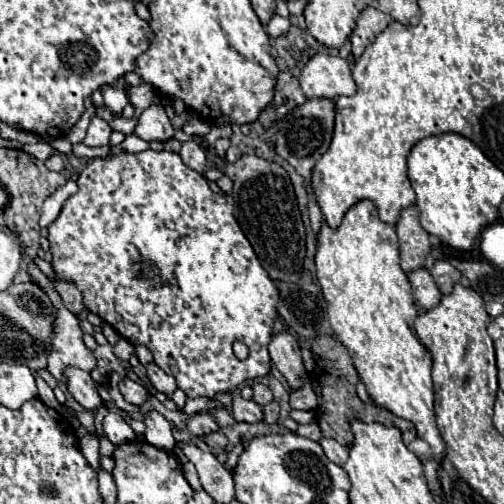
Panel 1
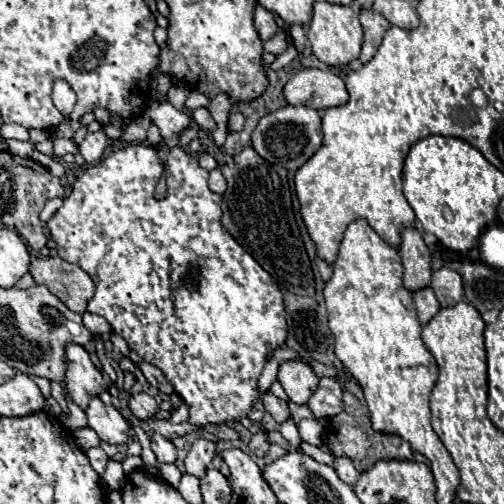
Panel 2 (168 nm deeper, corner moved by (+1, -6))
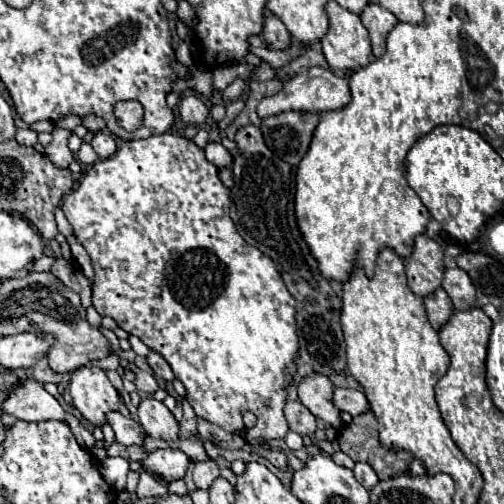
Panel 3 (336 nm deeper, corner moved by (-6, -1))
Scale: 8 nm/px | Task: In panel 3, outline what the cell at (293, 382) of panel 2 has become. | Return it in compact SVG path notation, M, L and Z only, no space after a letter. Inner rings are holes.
M317 373L305 377L297 387L301 403L315 417L323 419L325 423L329 423L331 427L341 431L345 427L345 423L341 419L341 411L333 405L333 389L335 389L333 383L325 375L317 375Z

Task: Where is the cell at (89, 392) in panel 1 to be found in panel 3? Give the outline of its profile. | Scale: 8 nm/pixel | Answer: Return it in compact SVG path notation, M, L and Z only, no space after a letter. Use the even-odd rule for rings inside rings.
M111 411L107 415L107 421L113 427L117 441L123 443L125 447L129 447L129 445L143 445L143 441L147 439L147 435L141 431L141 427L133 419L123 417L119 411Z

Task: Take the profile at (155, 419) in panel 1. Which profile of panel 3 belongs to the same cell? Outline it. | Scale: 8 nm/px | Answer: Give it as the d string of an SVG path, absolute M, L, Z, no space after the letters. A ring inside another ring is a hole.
M157 449L149 453L145 459L131 463L133 471L139 473L139 469L145 469L149 475L157 475L167 483L183 479L187 467L189 467L189 457L179 449Z

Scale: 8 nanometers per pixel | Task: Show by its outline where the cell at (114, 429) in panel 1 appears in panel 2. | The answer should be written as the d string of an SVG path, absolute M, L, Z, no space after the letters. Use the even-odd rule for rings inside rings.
M90 448L90 450L86 450L86 456L90 458L92 468L98 472L98 476L100 476L100 480L102 480L102 486L106 488L106 492L110 492L108 484L104 482L104 470L106 470L106 464L108 464L110 458L106 456L106 452L104 452L102 448Z

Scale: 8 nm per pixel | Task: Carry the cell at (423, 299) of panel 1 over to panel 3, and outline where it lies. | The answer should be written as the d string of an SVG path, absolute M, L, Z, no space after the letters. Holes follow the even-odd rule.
M437 289L435 293L427 295L423 301L425 301L429 323L433 325L435 331L439 331L449 321L451 313L453 313L453 303L451 303L449 295L443 289Z

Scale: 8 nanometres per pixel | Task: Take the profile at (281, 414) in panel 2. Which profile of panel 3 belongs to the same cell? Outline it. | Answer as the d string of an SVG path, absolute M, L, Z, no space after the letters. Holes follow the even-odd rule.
M299 401L285 403L285 419L289 423L289 429L299 435L313 435L317 431L317 419Z

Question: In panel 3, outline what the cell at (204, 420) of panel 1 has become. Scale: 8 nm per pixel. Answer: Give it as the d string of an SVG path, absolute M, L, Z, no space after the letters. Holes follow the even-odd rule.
M213 459L209 461L203 461L203 463L195 463L195 469L193 469L193 481L195 481L195 487L197 489L209 489L211 483L219 477L219 467Z

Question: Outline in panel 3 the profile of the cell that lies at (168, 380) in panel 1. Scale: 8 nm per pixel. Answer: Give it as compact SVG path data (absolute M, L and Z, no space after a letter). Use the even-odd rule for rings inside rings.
M151 351L151 353L147 355L147 363L149 363L149 367L153 369L153 373L155 373L157 377L161 377L161 379L165 379L165 381L173 381L173 379L175 379L169 363L167 363L159 353Z

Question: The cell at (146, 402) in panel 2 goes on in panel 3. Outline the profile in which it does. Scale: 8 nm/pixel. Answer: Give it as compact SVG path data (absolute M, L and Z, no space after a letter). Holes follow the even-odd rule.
M153 397L143 399L137 413L141 427L147 431L149 437L163 441L179 439L179 425L171 411L161 401L155 401Z

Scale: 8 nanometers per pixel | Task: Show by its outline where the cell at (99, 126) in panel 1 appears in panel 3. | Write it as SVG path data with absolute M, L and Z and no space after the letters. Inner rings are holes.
M101 131L95 133L95 137L91 141L91 147L99 155L99 159L107 159L117 151L117 143L113 141L113 137L109 133L101 133Z

